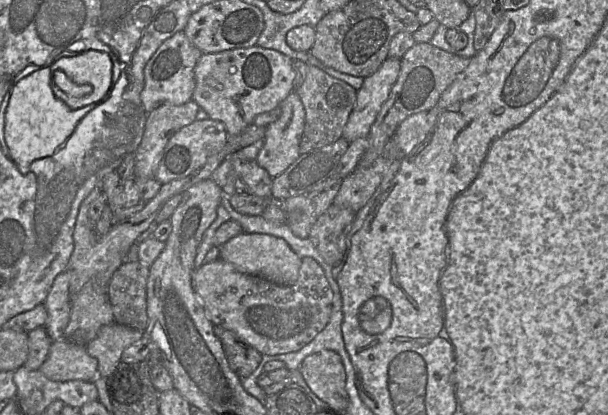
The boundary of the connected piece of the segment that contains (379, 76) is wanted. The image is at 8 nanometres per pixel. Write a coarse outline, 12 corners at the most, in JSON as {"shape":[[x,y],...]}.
{"shape":[[387,57],[363,78],[342,133],[368,136],[397,80],[400,62]]}

